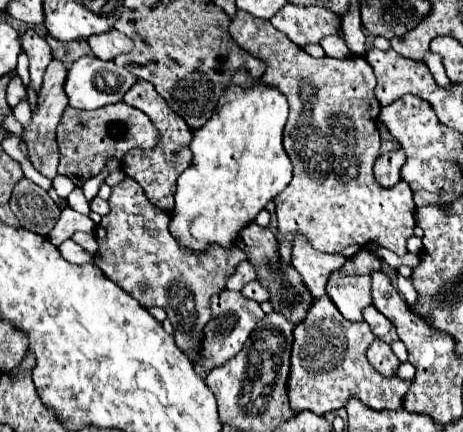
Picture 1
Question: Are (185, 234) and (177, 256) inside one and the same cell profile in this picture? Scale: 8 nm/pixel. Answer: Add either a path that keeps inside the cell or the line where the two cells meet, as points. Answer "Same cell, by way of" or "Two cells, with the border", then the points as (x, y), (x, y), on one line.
Two cells, with the border (169, 213), (169, 231), (176, 239), (176, 242), (179, 242), (180, 246), (189, 250), (189, 253), (201, 254), (215, 245), (221, 246), (222, 249)

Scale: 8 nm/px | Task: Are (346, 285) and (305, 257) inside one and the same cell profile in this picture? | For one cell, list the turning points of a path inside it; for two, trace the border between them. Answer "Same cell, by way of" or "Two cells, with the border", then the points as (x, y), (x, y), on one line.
Two cells, with the border (325, 295), (325, 283), (328, 279), (328, 276), (332, 272), (339, 271)

